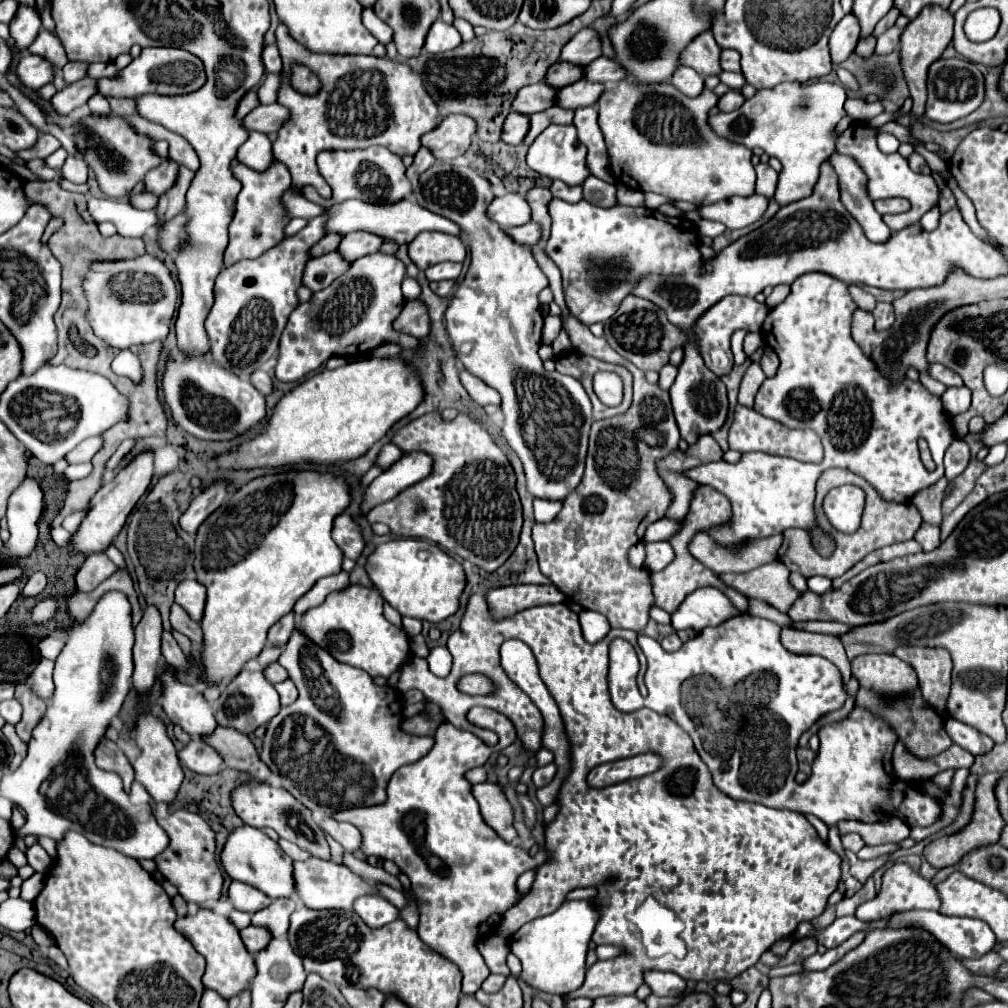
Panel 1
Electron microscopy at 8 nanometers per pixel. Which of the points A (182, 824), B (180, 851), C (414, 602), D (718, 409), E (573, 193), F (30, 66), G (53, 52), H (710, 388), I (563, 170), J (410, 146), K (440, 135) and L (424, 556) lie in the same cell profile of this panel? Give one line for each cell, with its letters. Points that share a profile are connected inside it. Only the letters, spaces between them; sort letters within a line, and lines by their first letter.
A B
C L
D H
E
F
G
I
J
K

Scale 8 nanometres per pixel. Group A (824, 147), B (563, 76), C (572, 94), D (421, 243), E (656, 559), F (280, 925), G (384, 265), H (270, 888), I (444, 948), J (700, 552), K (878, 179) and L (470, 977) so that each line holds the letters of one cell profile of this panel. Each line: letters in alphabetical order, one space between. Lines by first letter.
A
B
C
D
E
F
G
H
I L
J
K

